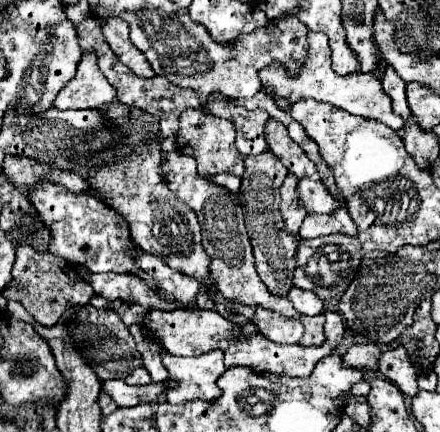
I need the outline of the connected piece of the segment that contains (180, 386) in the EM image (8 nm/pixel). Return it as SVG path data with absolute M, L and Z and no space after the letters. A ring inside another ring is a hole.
M162 350L162 362L170 372L168 380L174 382L174 386L166 388L166 402L182 404L196 398L212 402L220 396L216 380L226 370L220 350L194 358L178 358Z

